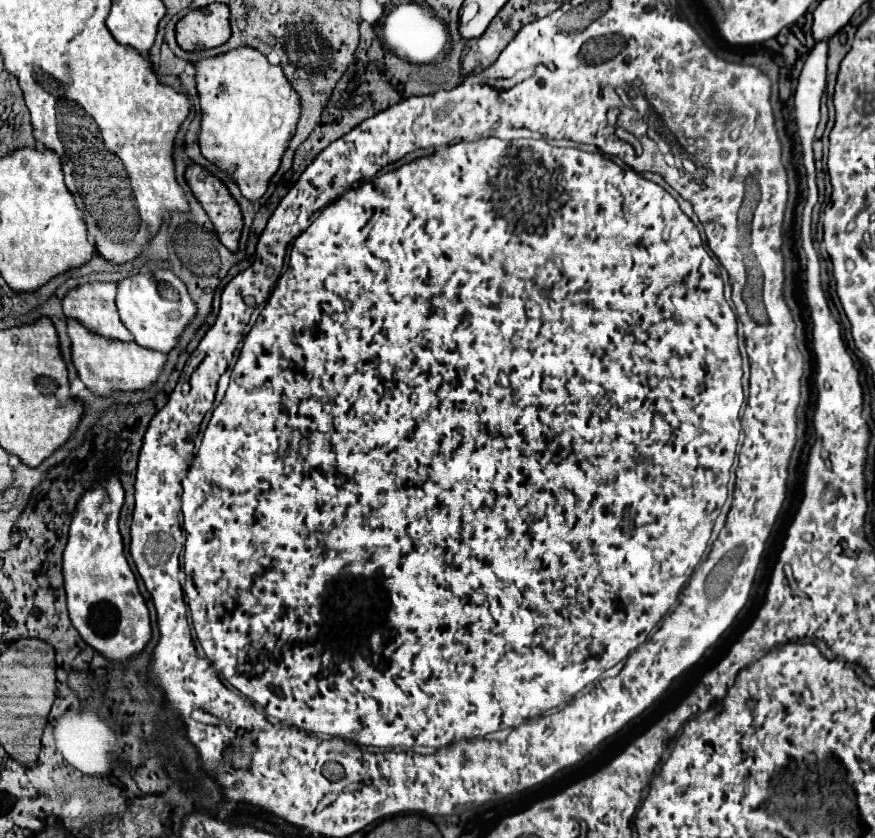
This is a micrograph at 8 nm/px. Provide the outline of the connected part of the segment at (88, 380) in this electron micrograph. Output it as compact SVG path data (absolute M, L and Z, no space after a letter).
M68 318L68 336L72 342L72 362L78 370L80 380L98 396L110 394L112 390L142 390L148 388L160 374L166 356L162 352L142 348L136 342L120 342L110 340L106 336L98 336L96 332L88 330L82 322Z

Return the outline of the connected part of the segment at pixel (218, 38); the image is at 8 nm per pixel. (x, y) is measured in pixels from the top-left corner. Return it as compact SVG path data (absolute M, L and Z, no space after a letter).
M218 2L190 10L176 22L176 42L184 50L204 50L220 46L230 38L228 18L228 6Z

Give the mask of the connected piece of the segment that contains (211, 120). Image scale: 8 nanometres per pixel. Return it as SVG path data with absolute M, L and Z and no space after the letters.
M250 46L202 58L194 66L202 110L198 132L200 150L222 170L234 172L232 178L248 200L258 200L278 170L290 136L294 136L300 116L298 94L286 80L282 68L268 64L266 58Z

